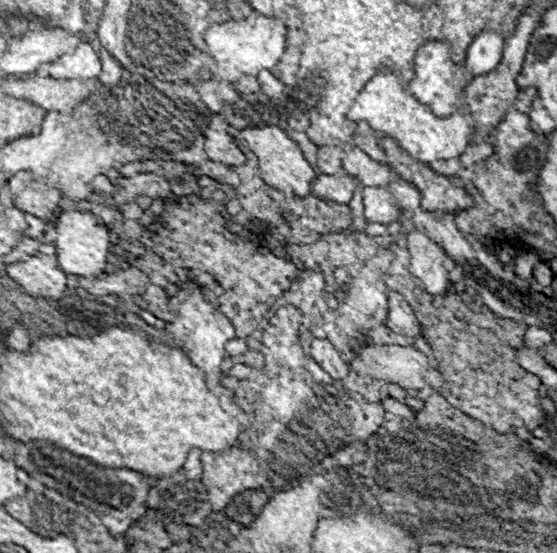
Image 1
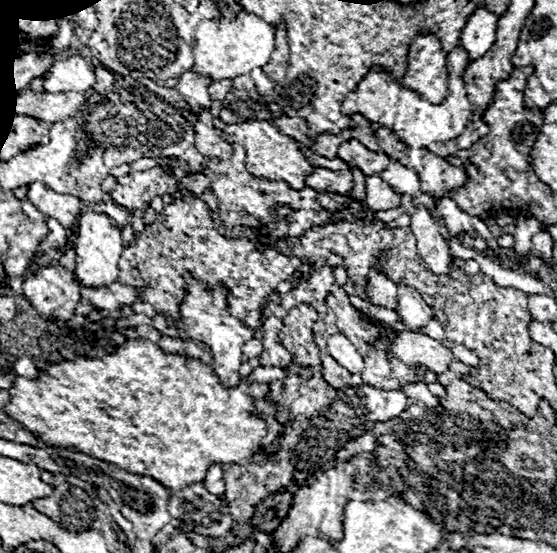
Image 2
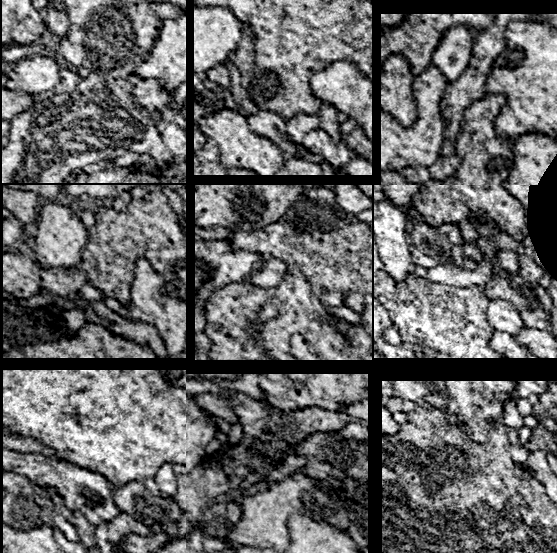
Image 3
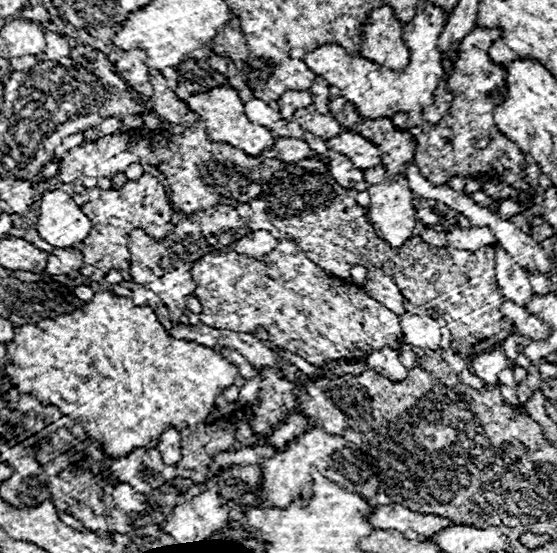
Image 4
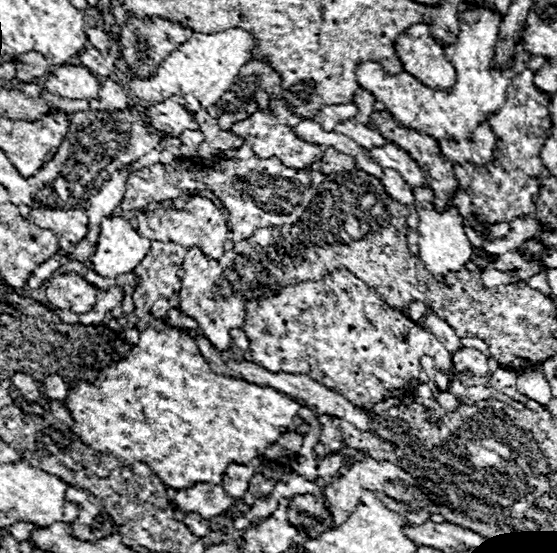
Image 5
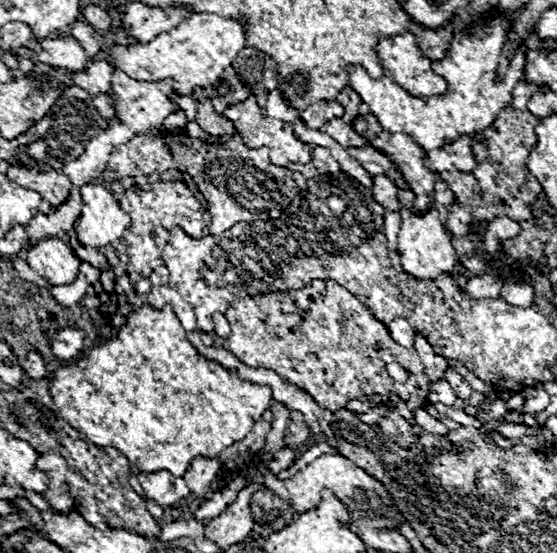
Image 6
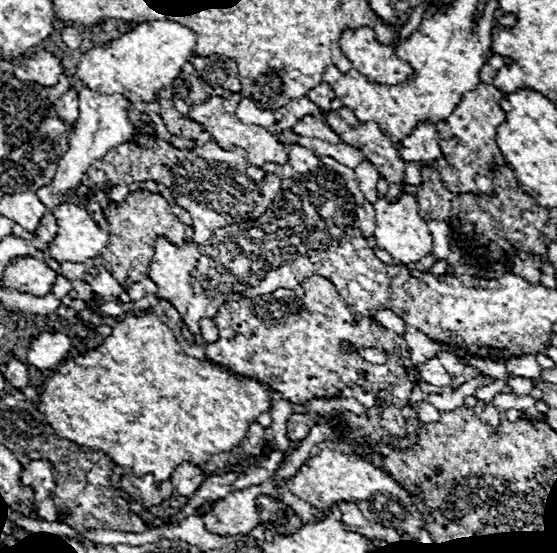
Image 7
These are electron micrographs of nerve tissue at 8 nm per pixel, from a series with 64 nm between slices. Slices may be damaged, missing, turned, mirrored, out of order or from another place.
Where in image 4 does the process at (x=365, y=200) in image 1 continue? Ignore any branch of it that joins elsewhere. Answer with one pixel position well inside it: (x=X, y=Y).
(x=344, y=174)

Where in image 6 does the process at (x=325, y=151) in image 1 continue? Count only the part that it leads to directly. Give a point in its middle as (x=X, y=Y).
(x=318, y=114)

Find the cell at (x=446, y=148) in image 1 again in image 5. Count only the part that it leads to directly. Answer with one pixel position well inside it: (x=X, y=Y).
(x=452, y=114)

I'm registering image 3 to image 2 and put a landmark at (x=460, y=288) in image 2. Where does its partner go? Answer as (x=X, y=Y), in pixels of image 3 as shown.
(x=421, y=293)

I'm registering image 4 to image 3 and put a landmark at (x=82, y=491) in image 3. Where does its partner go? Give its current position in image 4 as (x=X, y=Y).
(x=87, y=461)

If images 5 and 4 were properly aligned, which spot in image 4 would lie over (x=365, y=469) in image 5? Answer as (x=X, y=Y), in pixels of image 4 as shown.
(x=316, y=444)

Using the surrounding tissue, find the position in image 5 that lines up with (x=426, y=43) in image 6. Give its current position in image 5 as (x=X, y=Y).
(x=432, y=29)

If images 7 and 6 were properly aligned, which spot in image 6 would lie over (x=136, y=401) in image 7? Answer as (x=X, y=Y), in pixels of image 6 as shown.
(x=149, y=397)

